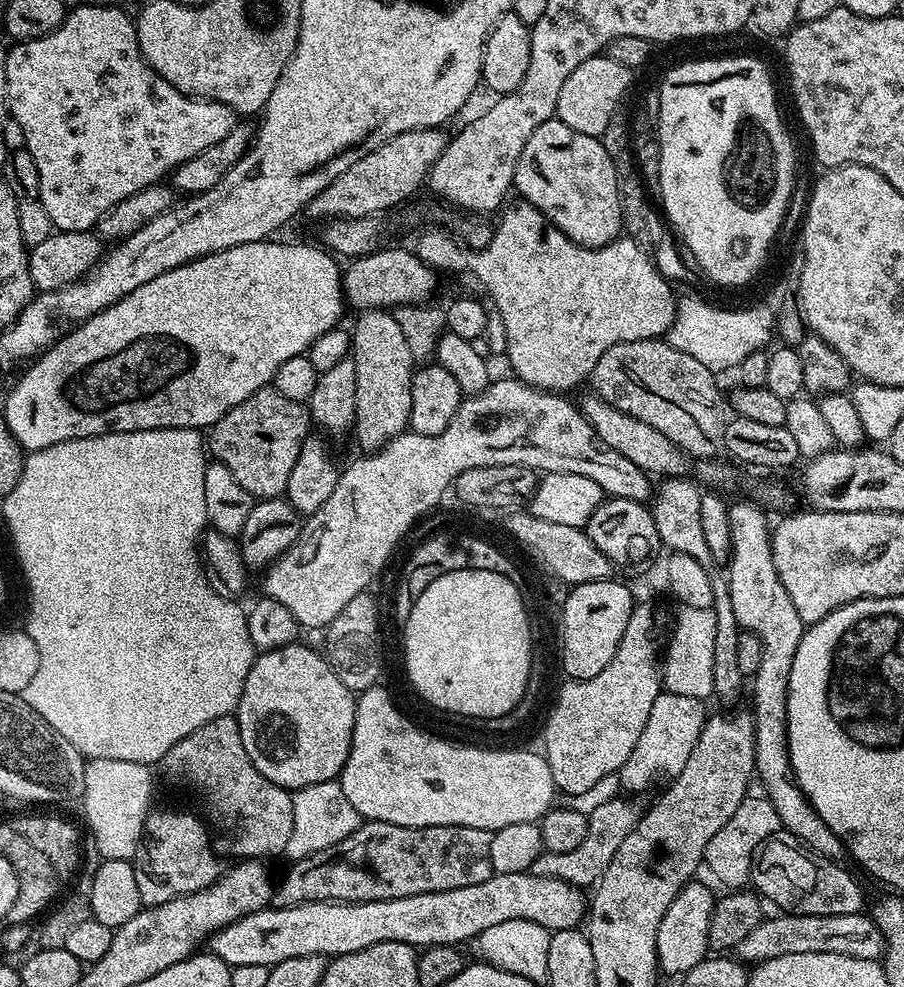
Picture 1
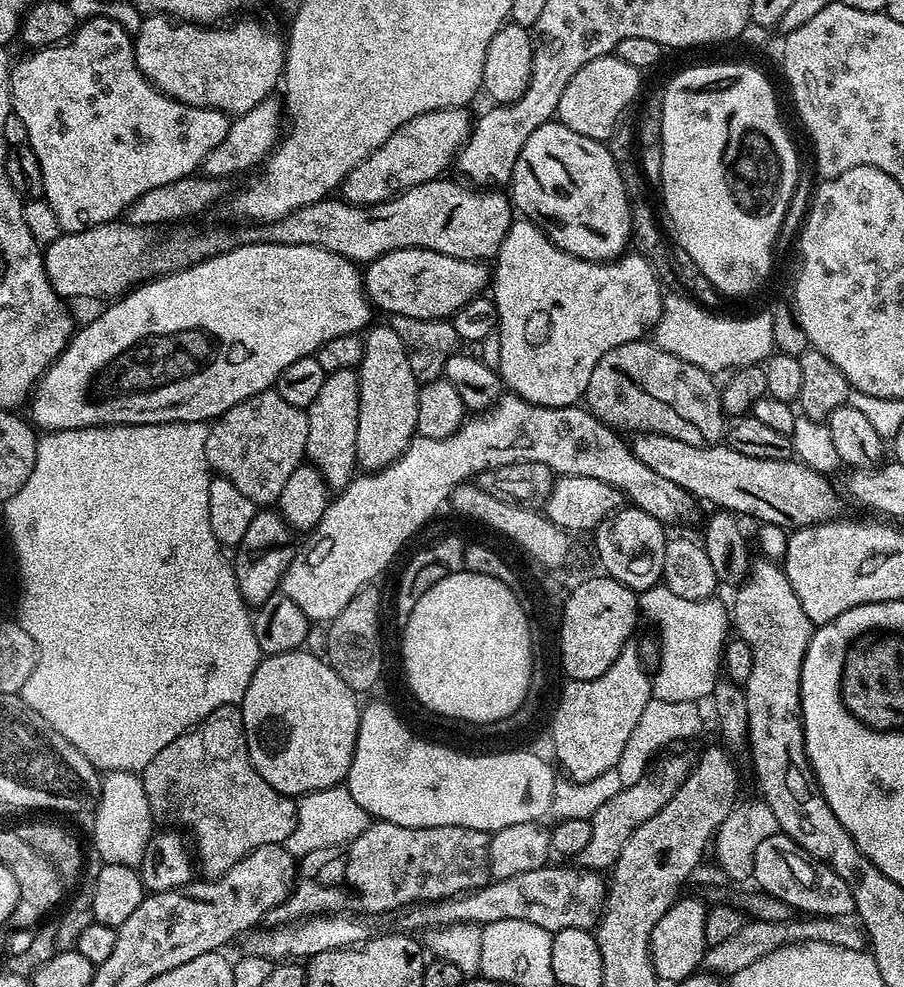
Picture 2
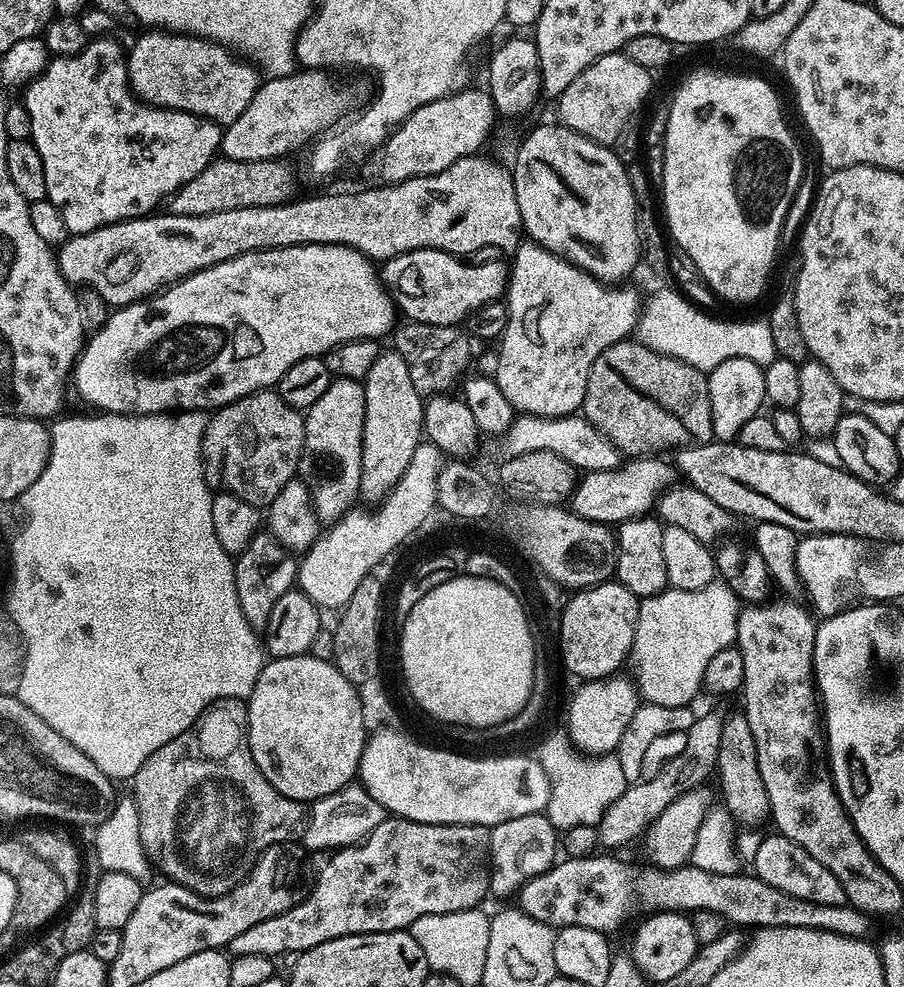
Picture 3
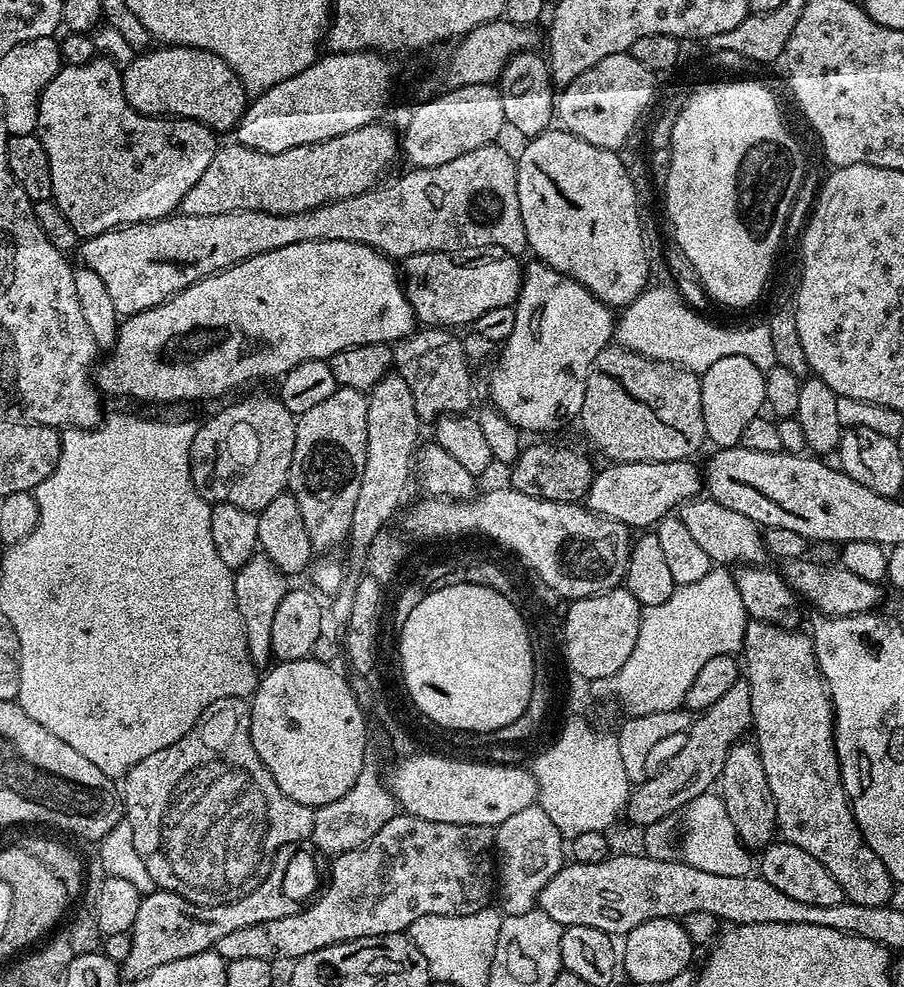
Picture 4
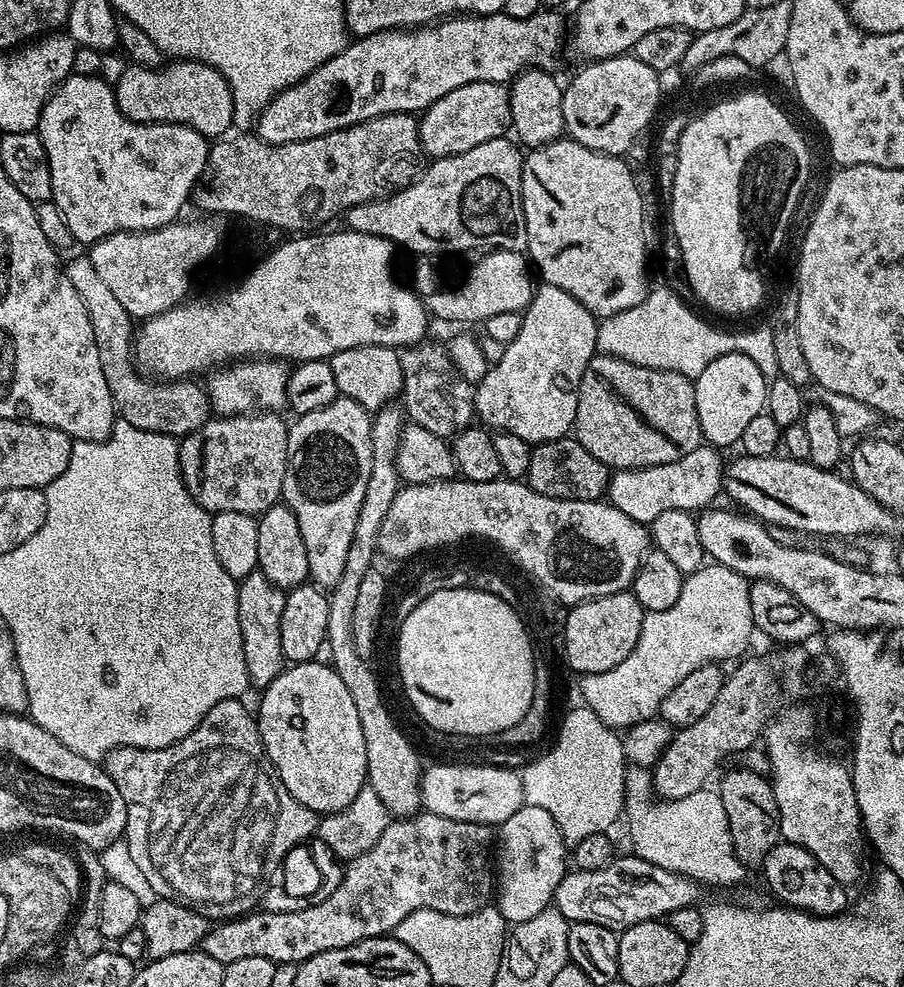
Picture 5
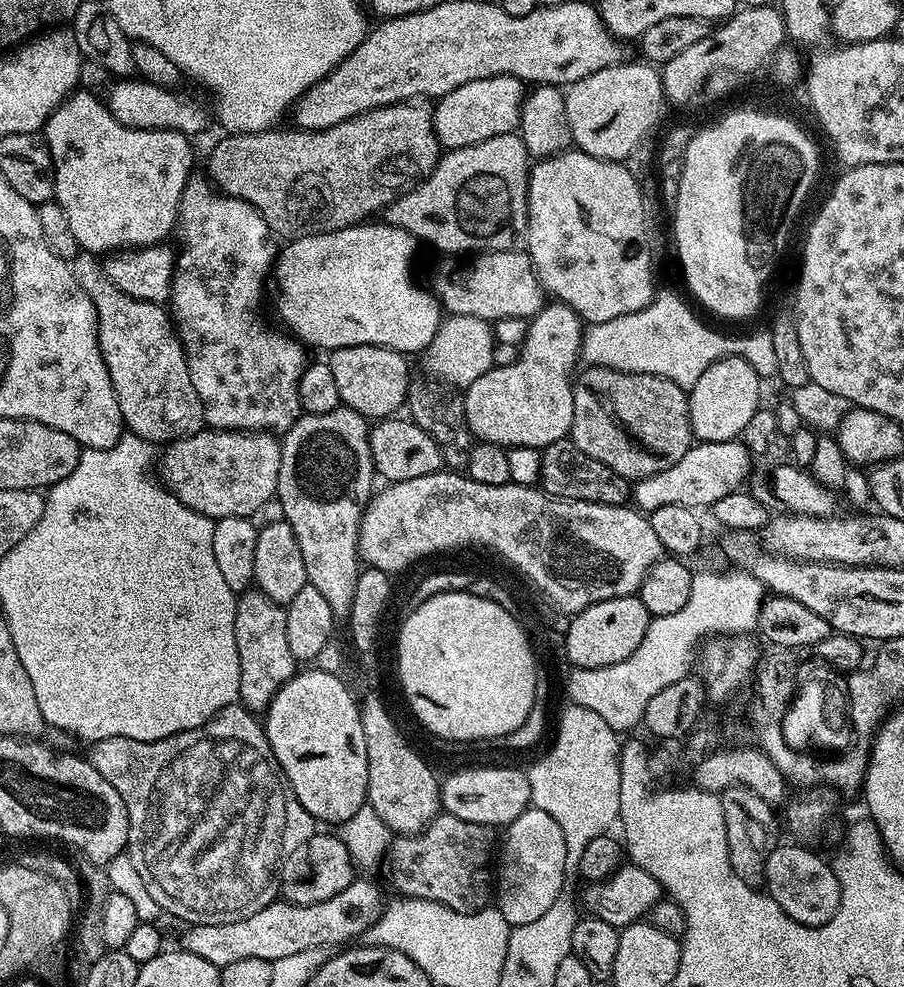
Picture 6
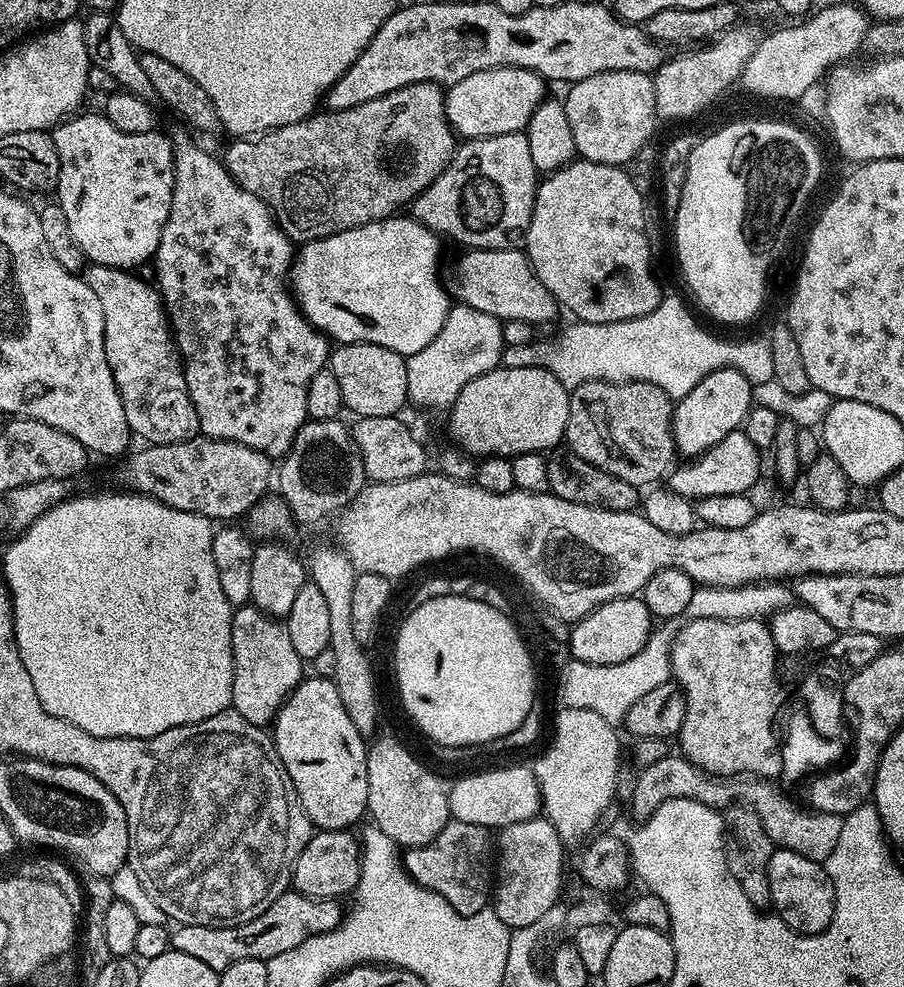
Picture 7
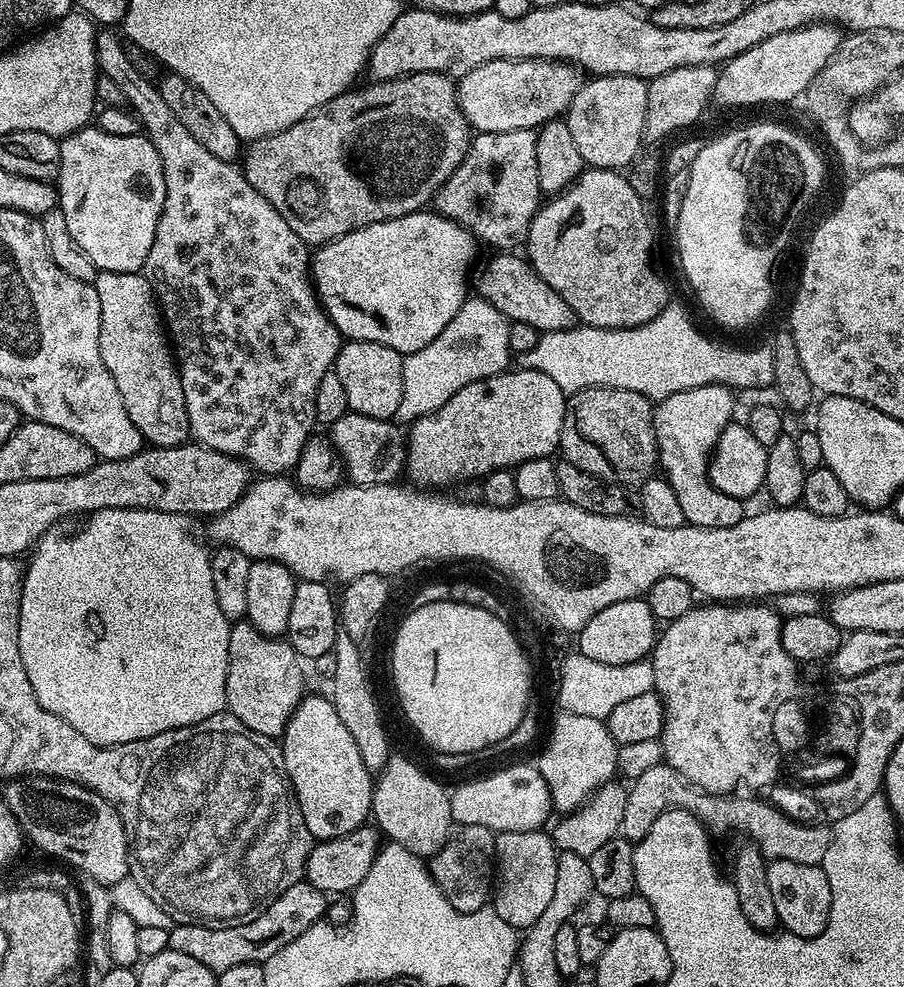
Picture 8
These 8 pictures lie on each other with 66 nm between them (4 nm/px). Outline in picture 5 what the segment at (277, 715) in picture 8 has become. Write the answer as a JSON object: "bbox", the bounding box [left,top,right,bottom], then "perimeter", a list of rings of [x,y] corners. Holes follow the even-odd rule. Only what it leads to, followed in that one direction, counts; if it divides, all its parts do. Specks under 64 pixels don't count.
{"bbox":[238,571,286,690],"perimeter":[[[260,571],[251,572],[239,581],[238,626],[242,626],[242,654],[246,654],[246,674],[253,689],[263,690],[283,672],[286,661],[282,654],[282,610],[286,606],[285,589],[274,586]]]}

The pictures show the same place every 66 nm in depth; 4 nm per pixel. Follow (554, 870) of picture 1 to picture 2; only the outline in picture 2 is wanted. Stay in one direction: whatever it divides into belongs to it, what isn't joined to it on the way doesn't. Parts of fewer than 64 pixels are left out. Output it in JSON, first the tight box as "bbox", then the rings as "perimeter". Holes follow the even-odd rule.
{"bbox":[579,756,689,873],"perimeter":[[[672,756],[657,766],[656,773],[645,775],[642,780],[633,785],[624,786],[620,792],[602,803],[597,812],[591,816],[590,843],[586,845],[586,850],[582,850],[579,854],[579,867],[589,868],[591,872],[598,873],[611,869],[616,863],[622,846],[626,846],[630,834],[634,834],[634,830],[638,830],[642,822],[650,822],[650,818],[654,818],[654,814],[658,814],[658,810],[662,810],[662,806],[666,806],[666,802],[674,798],[678,786],[686,782],[689,771],[689,761]]]}

